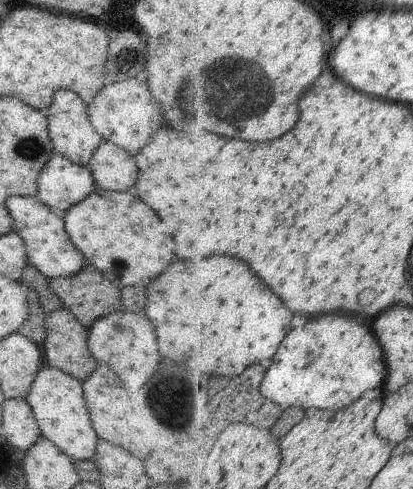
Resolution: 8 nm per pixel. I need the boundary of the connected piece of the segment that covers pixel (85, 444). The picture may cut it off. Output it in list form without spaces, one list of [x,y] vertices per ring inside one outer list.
[[[44,364],[37,372],[25,400],[31,406],[45,438],[69,455],[74,462],[93,460],[99,437],[93,429],[81,382],[60,369]]]

